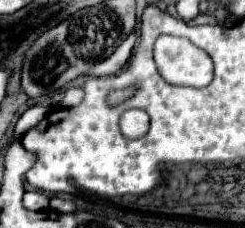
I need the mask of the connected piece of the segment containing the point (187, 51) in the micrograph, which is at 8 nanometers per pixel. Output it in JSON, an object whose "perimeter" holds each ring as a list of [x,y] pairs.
{"perimeter":[[[159,36],[155,42],[155,64],[160,75],[175,86],[203,88],[213,80],[213,62],[207,52],[184,38]]]}

